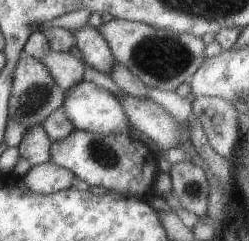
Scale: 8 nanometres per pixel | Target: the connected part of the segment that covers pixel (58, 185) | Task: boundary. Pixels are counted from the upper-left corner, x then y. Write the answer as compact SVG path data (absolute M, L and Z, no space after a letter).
M48 161L32 166L24 175L23 180L30 191L35 191L40 195L70 189L77 181L72 171Z

